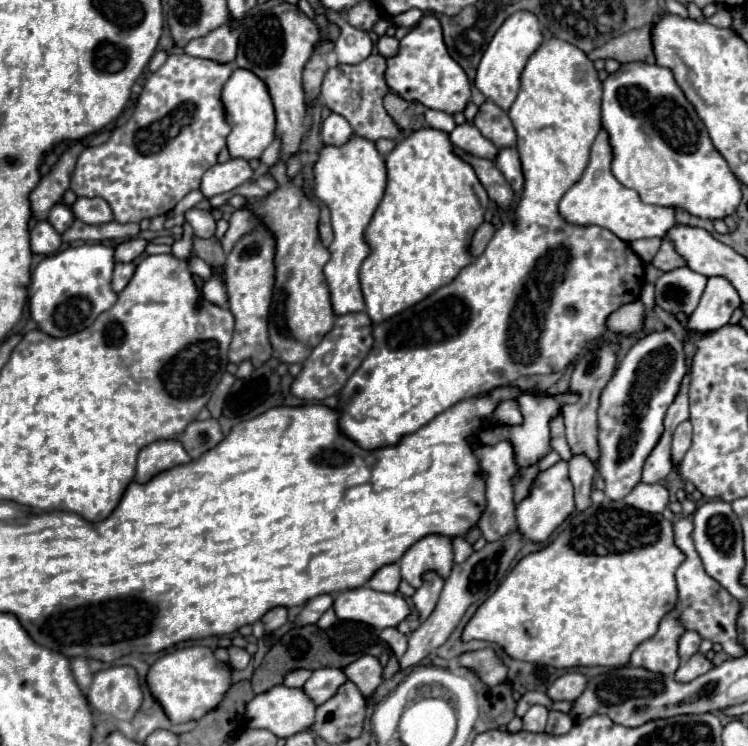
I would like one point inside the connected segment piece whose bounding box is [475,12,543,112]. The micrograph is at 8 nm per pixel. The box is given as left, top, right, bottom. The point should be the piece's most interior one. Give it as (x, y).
(497, 76)

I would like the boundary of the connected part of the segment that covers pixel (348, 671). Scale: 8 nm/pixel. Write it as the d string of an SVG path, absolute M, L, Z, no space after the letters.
M361 656L341 670L351 682L357 684L363 696L369 696L383 682L383 666L375 656Z

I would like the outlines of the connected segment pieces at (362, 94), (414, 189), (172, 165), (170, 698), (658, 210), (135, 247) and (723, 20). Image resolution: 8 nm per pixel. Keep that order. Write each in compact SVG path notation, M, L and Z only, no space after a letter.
M371 54L367 60L359 64L353 64L353 66L339 64L335 68L329 68L321 86L321 98L325 106L331 112L343 116L351 124L357 136L363 136L369 140L379 140L379 138L397 140L407 136L407 132L403 132L383 108L383 96L389 92L385 84L385 68L387 68L385 58L381 54Z
M421 128L397 142L393 152L387 156L385 196L365 230L365 242L371 248L371 254L363 260L359 270L367 314L375 324L425 300L431 292L449 284L461 272L461 268L473 260L469 254L469 244L475 230L483 224L483 214L489 204L487 192L481 184L479 200L473 194L477 184L479 180L473 168L453 154L449 134L435 128Z
M185 52L171 54L167 62L147 78L133 116L123 126L115 128L105 144L85 148L79 154L75 170L71 174L71 190L77 196L103 198L111 206L113 218L119 224L141 222L143 218L167 214L185 194L197 190L203 172L217 164L217 156L225 146L227 134L231 132L231 126L225 120L221 88L229 80L233 70L233 62L215 64L215 60L187 56Z
M191 646L161 656L151 666L147 674L147 684L155 694L155 698L163 704L167 716L179 724L179 722L203 718L209 710L213 710L221 702L223 694L231 686L231 670L221 668L209 648Z
M601 130L591 146L591 160L587 170L583 172L581 180L561 198L561 204L559 204L561 216L567 222L579 224L579 226L587 226L587 224L603 226L625 242L639 240L639 238L653 238L653 236L663 238L665 232L677 224L675 208L643 204L635 190L619 184L619 180L611 172L611 162L613 162L613 150L609 144L609 136L607 136L607 130Z
M133 238L133 240L121 242L115 248L115 260L117 262L133 262L137 256L143 254L145 246L147 246L147 240L143 240L143 238Z
M717 10L713 16L709 16L705 20L713 26L719 26L719 28L729 28L731 26L731 14L727 10Z

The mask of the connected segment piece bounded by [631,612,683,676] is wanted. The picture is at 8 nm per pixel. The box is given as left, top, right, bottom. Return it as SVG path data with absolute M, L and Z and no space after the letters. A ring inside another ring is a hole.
M669 612L653 638L641 642L631 654L631 664L639 668L647 668L659 674L673 674L681 660L677 654L677 640L683 634L683 626L679 624L677 612Z

